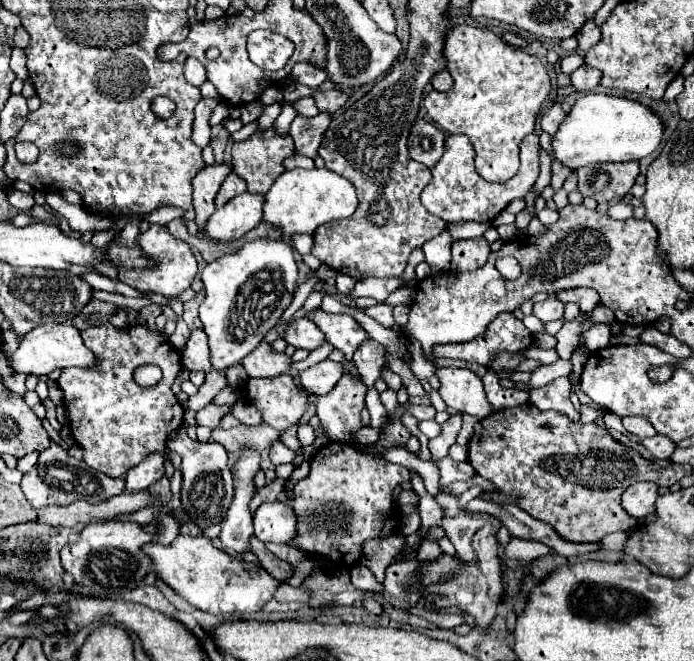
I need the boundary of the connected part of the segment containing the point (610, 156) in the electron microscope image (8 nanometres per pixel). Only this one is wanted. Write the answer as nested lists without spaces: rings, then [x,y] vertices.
[[[594,92],[578,96],[570,114],[560,124],[556,140],[552,140],[552,148],[556,158],[570,170],[592,162],[642,160],[660,146],[664,130],[666,124],[648,106],[636,100]]]

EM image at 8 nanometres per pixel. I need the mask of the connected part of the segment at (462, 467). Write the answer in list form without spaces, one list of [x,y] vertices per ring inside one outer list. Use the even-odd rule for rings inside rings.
[[[450,456],[440,458],[438,468],[442,474],[442,484],[450,484],[454,480],[466,480],[474,474],[474,468],[468,462],[454,462]]]

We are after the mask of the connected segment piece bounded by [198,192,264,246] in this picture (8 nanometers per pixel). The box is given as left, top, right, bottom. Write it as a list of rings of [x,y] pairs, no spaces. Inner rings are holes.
[[[244,192],[218,208],[206,226],[198,232],[198,238],[206,238],[214,244],[232,244],[256,228],[262,220],[264,196]]]

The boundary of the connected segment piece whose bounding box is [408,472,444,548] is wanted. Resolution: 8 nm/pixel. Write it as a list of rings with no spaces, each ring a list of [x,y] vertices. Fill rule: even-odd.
[[[410,472],[410,476],[412,476],[412,478],[410,478],[412,488],[414,488],[414,490],[418,492],[418,496],[420,496],[418,508],[420,508],[420,516],[422,516],[422,526],[420,526],[420,530],[418,530],[416,534],[408,536],[408,546],[418,548],[418,544],[416,544],[418,536],[422,536],[422,532],[426,532],[426,528],[440,524],[440,520],[442,520],[442,516],[444,516],[444,508],[428,494],[428,490],[426,490],[426,486],[424,486],[424,480],[416,478],[416,476],[418,476],[416,472]]]

